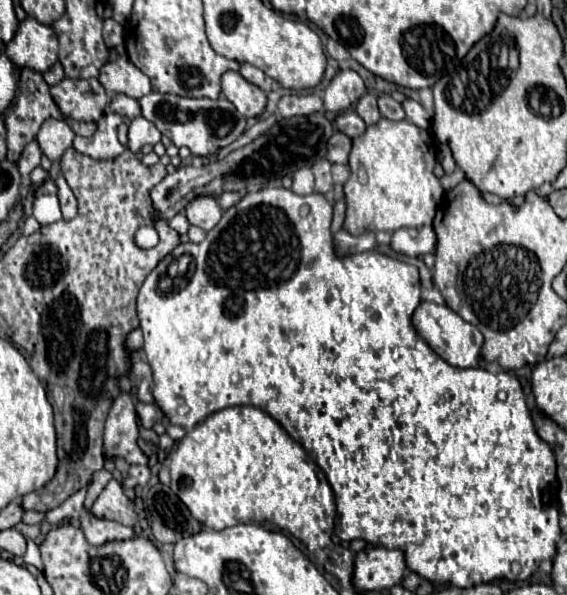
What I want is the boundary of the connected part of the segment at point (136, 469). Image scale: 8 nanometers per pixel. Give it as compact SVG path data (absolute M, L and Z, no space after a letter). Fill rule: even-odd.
M131 465L129 475L123 481L123 487L137 487L137 485L145 487L149 483L149 477L151 477L151 469L147 465Z

